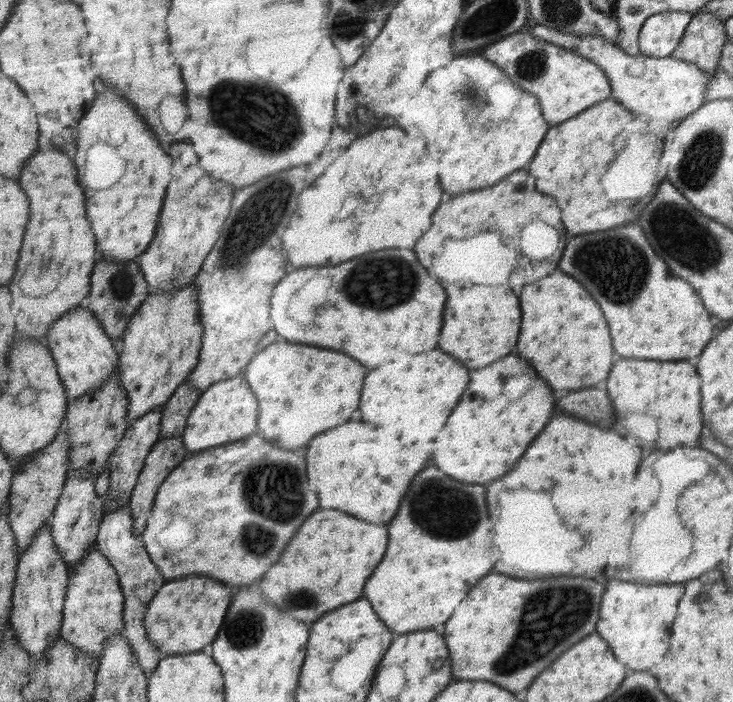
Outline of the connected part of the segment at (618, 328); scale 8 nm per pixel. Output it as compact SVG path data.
M637 224L577 236L569 242L559 268L583 280L587 290L599 300L611 324L615 352L623 358L660 361L695 358L713 334L713 324L699 296L687 282L669 272Z

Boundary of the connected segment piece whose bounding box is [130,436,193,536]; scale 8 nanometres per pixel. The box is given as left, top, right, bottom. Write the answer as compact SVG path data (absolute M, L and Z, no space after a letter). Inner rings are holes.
M182 436L165 437L152 448L130 499L131 511L135 515L136 536L141 536L147 527L159 488L189 456L193 456L193 451L185 447Z

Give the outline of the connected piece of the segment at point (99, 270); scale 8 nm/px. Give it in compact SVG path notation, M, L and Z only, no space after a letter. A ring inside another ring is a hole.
M100 257L94 269L91 294L86 301L87 309L91 309L99 317L107 335L118 346L122 342L127 325L131 322L131 317L139 311L139 307L151 293L145 273L141 270L137 260L115 261L111 257Z

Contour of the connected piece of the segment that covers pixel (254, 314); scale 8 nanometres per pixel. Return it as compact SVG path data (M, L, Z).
M335 126L335 136L331 138L331 144L327 146L327 152L323 152L321 160L311 166L295 167L290 172L283 171L267 176L259 180L259 184L243 188L235 194L233 208L221 238L194 280L199 287L201 321L205 325L205 336L199 364L188 377L193 387L207 390L212 384L243 374L257 354L259 341L263 341L263 336L273 328L270 312L275 288L295 269L287 259L287 251L281 239L291 222L291 216L297 210L295 198L305 188L309 188L359 136L359 132Z

